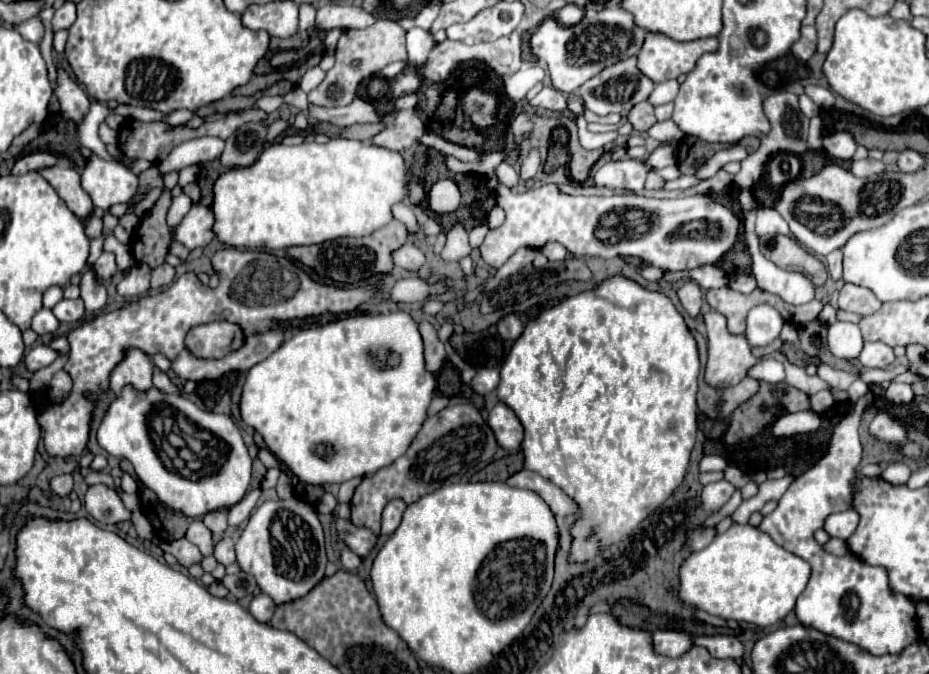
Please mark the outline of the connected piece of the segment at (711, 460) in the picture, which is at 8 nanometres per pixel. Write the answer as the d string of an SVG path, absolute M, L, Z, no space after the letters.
M707 455L701 459L701 471L723 471L727 467L727 461L719 455Z

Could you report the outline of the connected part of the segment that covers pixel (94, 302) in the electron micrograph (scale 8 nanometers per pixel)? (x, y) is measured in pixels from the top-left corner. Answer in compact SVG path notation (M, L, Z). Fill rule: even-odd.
M89 269L81 279L81 299L85 301L87 311L99 311L107 303L105 287L97 281L93 269Z

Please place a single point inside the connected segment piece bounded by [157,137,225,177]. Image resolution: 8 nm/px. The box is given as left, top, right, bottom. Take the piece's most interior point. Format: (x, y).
(204, 149)

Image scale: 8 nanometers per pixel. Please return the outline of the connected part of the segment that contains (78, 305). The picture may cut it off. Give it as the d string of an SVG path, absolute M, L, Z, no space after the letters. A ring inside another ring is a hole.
M61 299L55 307L53 307L53 315L61 321L61 323L75 323L83 317L85 309L83 309L83 301L81 299Z

